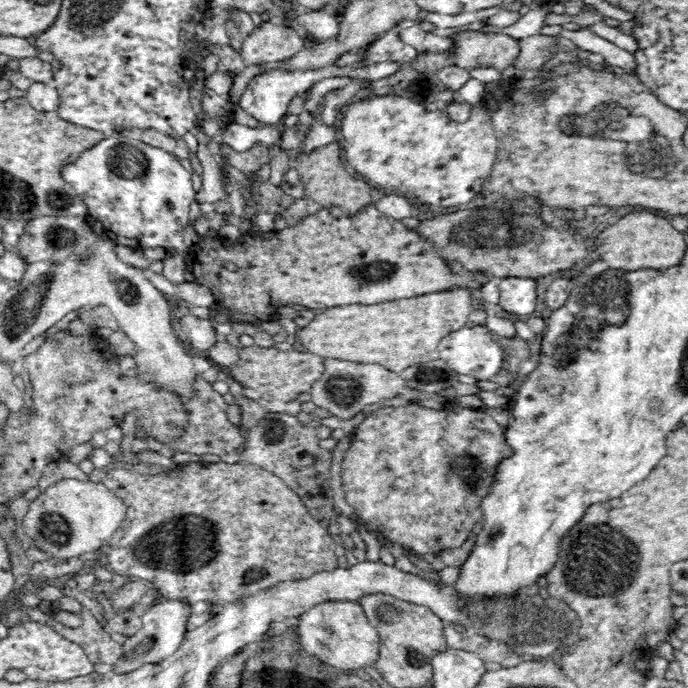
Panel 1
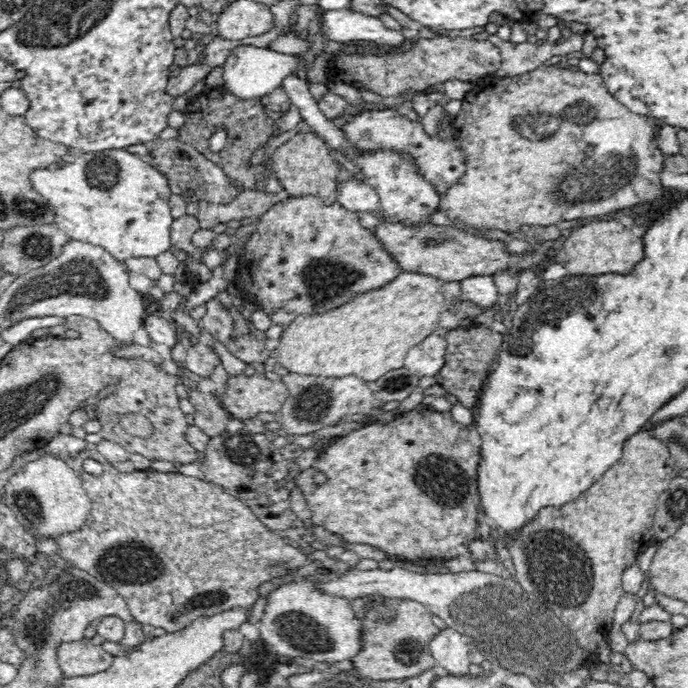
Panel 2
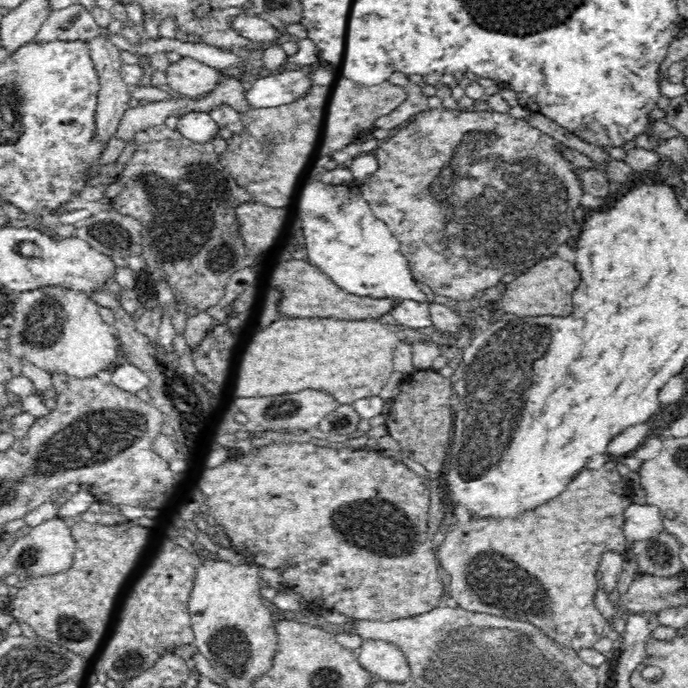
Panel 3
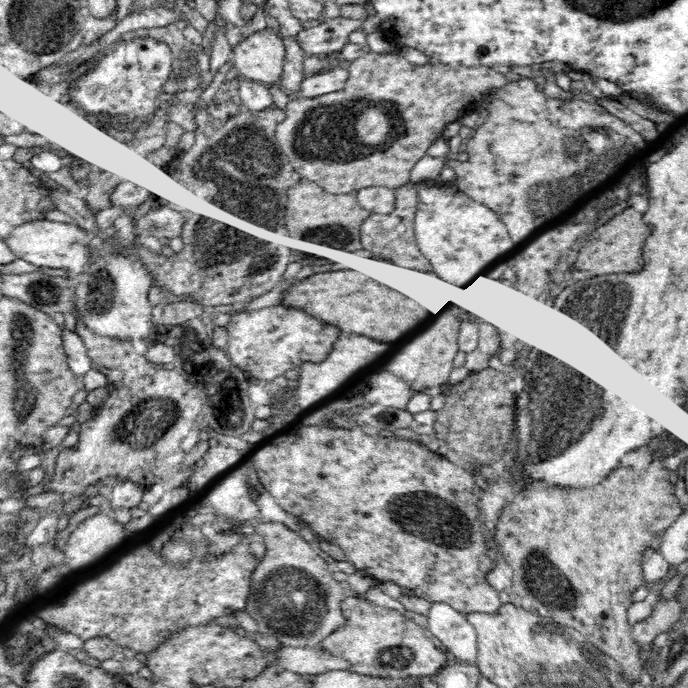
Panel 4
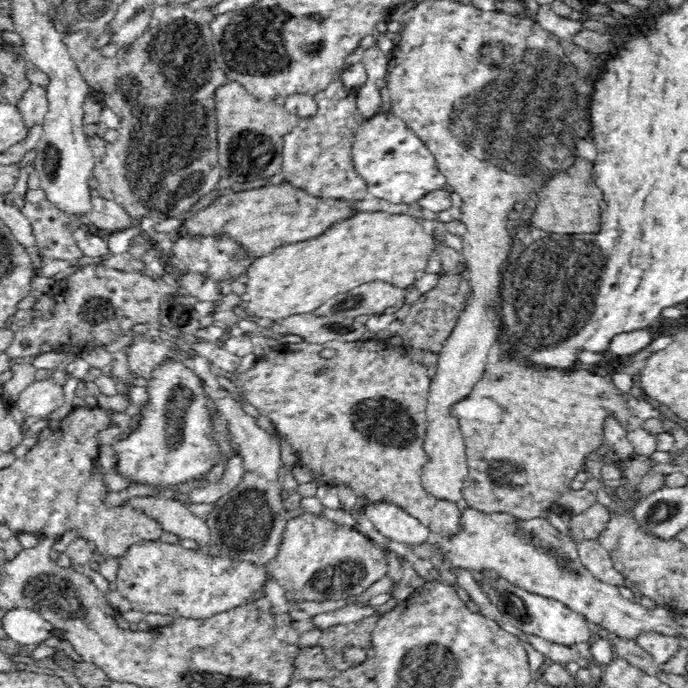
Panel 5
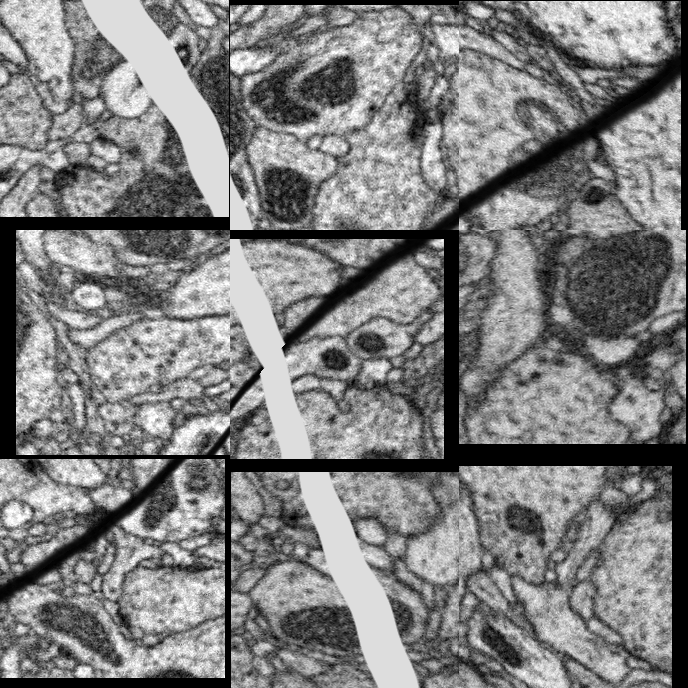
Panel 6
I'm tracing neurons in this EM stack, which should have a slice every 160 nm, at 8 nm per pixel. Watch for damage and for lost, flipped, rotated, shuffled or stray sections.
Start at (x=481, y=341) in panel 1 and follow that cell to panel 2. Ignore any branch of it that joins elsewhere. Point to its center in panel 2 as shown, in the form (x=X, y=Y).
(x=427, y=358)

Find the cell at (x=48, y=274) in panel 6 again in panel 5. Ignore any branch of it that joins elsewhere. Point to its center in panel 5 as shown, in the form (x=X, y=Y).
(x=35, y=107)

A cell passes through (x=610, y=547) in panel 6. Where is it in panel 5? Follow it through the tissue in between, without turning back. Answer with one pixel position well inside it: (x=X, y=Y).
(x=673, y=577)

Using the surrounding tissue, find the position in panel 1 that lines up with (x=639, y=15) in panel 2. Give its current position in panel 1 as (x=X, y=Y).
(x=662, y=7)

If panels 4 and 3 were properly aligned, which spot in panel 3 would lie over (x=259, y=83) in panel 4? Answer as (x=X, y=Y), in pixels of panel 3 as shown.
(x=185, y=97)

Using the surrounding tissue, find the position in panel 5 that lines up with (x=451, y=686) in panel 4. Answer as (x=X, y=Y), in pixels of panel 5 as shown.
(x=401, y=595)

